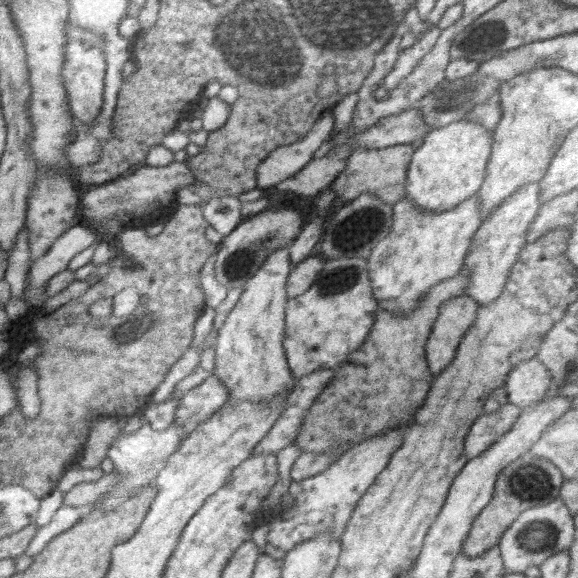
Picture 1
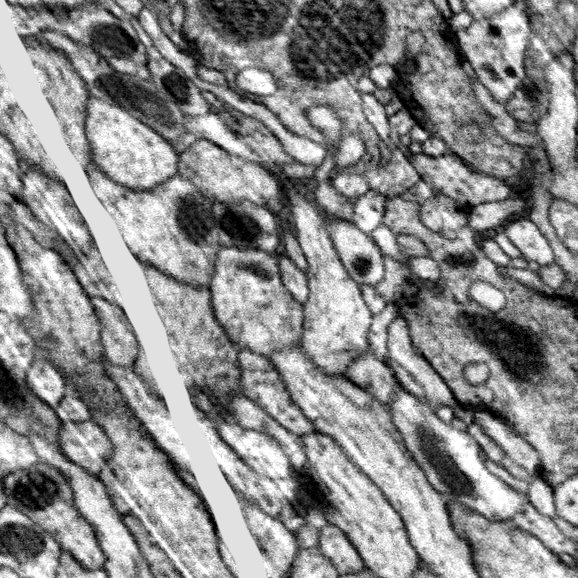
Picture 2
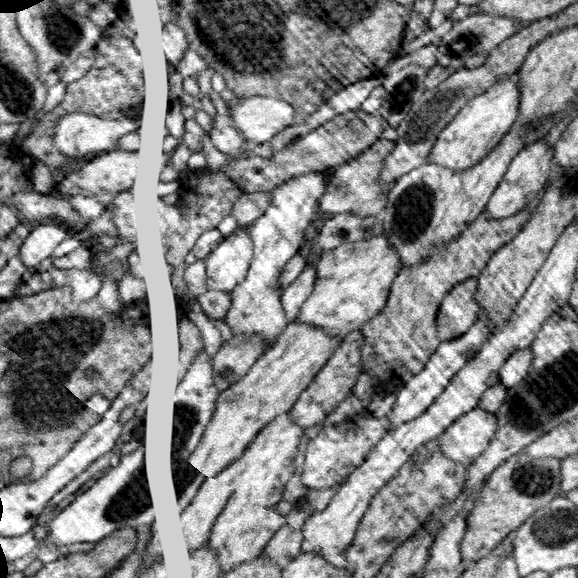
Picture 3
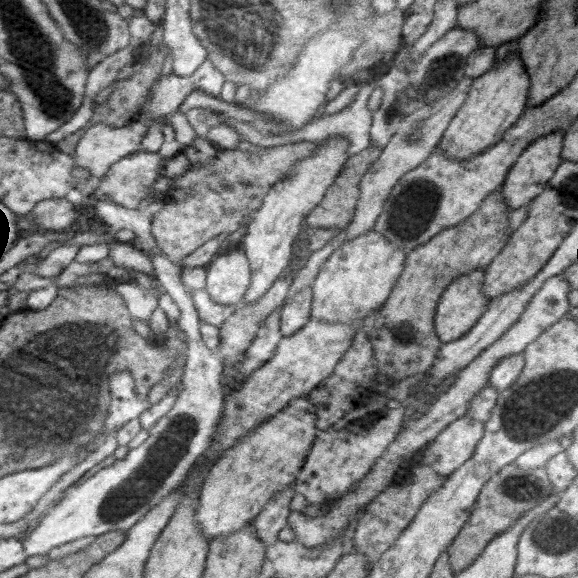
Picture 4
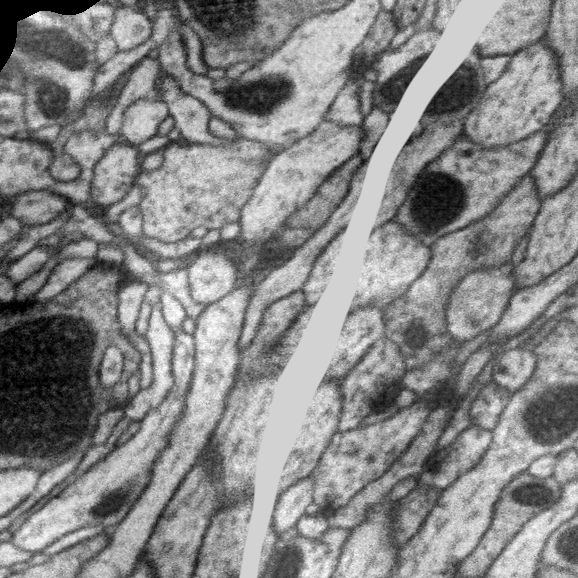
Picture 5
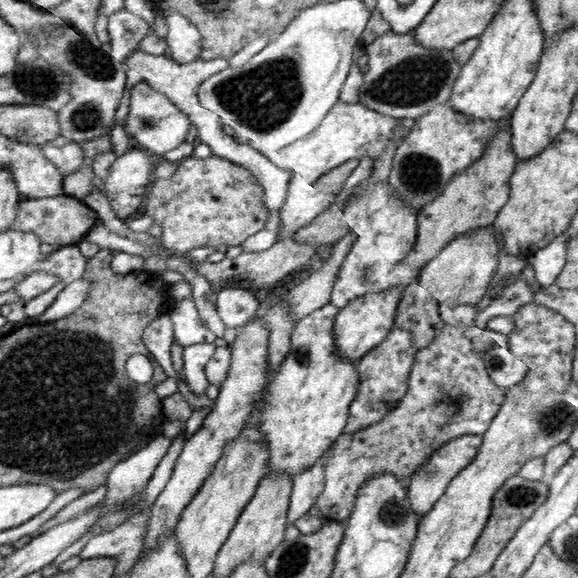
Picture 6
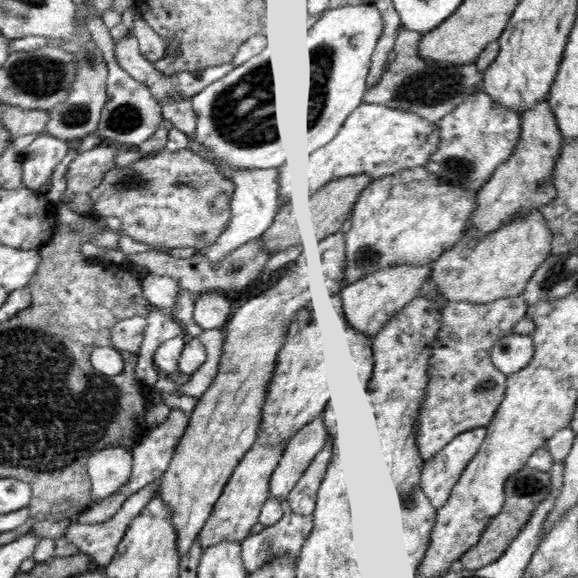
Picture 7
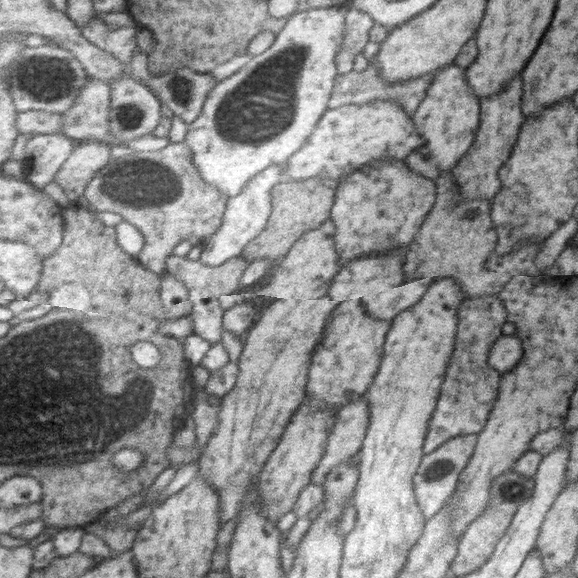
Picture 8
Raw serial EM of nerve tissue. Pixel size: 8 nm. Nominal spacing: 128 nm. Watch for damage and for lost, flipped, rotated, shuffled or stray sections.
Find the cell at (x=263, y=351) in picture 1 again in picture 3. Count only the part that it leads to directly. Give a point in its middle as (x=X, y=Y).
(x=257, y=308)

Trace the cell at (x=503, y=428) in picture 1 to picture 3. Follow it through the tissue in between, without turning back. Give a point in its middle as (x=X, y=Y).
(x=466, y=441)

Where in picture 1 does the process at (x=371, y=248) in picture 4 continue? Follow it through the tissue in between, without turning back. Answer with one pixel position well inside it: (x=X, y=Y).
(x=325, y=327)

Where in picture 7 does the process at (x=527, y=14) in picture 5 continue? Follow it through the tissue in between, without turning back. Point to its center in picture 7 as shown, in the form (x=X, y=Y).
(x=482, y=18)

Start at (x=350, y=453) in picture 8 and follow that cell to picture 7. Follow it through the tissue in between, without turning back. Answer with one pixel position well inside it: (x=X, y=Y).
(x=309, y=443)

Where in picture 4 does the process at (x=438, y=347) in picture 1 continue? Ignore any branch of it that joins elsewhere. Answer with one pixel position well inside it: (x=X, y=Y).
(x=465, y=303)

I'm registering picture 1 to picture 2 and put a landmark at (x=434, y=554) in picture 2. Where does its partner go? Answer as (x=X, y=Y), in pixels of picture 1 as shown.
(x=155, y=559)

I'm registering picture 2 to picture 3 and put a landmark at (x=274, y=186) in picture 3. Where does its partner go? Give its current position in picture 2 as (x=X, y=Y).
(x=319, y=186)

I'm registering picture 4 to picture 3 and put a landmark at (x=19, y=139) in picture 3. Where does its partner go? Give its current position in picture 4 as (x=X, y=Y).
(x=50, y=145)

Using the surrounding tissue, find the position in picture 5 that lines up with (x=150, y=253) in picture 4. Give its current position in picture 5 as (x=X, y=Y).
(x=136, y=247)

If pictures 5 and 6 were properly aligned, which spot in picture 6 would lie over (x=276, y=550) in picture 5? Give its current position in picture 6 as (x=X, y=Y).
(x=279, y=555)

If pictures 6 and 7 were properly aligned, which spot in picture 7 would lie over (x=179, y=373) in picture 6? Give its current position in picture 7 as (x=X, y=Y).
(x=152, y=368)

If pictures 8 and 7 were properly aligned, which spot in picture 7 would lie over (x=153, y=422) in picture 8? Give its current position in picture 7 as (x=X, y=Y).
(x=124, y=425)

